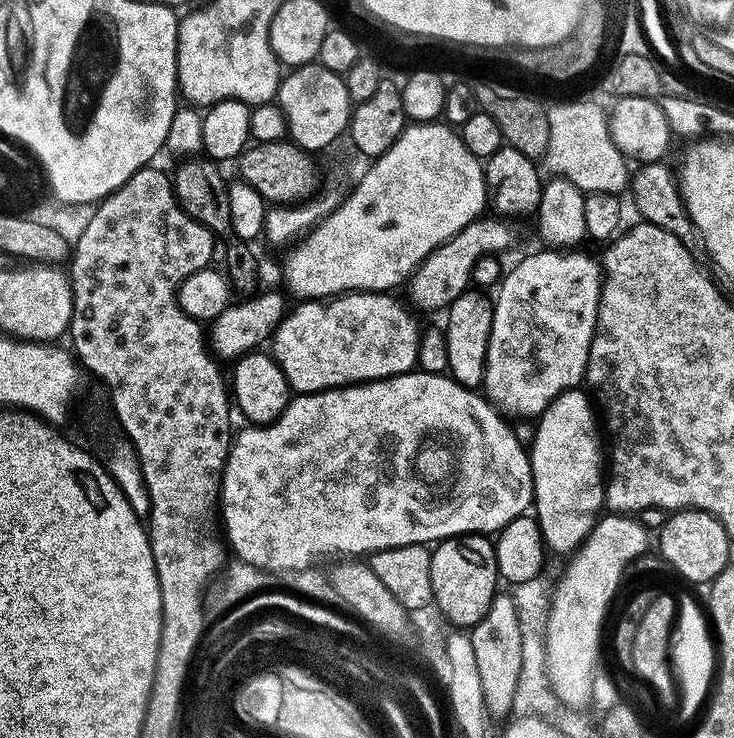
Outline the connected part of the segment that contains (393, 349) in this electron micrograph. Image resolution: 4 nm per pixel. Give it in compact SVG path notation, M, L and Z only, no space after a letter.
M349 292L347 296L337 296L327 302L297 303L284 317L280 329L276 331L276 335L270 344L271 355L276 357L278 366L286 374L293 393L333 392L336 388L351 388L358 384L373 384L375 380L389 380L395 376L404 376L406 373L413 371L419 365L416 363L420 360L420 324L416 321L417 313L411 307L406 306L403 299L400 301L395 300L396 298L395 295L386 292Z

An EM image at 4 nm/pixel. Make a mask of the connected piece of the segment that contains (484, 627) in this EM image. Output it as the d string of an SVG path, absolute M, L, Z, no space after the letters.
M498 594L486 618L471 629L470 637L476 652L476 661L484 690L486 709L494 717L510 716L514 709L516 688L522 672L522 630L515 598Z

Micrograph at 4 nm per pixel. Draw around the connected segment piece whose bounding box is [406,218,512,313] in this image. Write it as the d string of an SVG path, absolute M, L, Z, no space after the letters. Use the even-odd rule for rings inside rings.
M481 218L475 220L466 230L462 230L450 242L446 242L412 276L406 285L407 299L410 301L413 309L424 312L443 313L462 294L473 287L472 275L474 266L487 256L499 257L500 252L504 252L512 244L512 230L508 226L509 221L504 218ZM412 299L412 301L410 300ZM421 308L421 309L420 309Z

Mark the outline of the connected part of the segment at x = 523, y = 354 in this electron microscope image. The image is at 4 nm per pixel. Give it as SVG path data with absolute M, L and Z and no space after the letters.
M583 250L541 251L526 257L509 276L507 273L498 285L497 296L494 296L494 330L490 334L482 388L487 399L508 418L539 418L562 393L579 389L585 383L600 317L600 299L604 289L601 261L587 256Z

